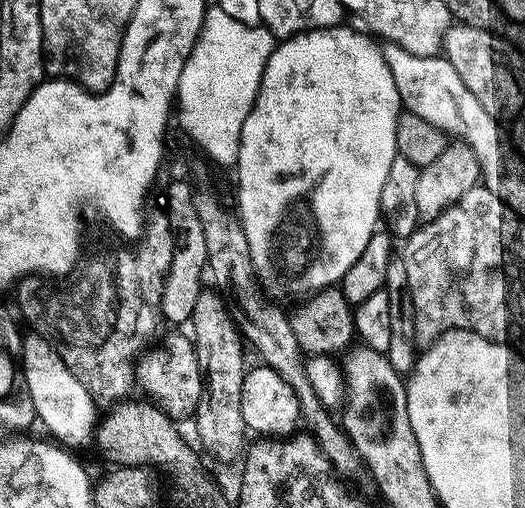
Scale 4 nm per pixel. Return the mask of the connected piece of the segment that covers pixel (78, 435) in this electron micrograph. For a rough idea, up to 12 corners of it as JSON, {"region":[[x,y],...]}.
{"region":[[50,341],[23,343],[36,419],[56,443],[92,441],[96,399]]}

